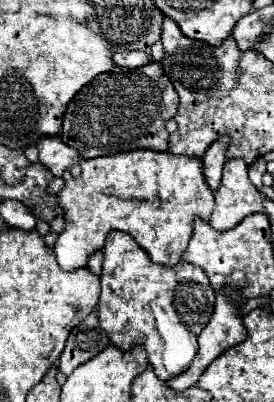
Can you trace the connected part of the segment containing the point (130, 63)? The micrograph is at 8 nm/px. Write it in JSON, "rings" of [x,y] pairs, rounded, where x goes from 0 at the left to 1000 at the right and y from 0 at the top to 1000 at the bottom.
{"rings":[[[460,129],[460,134],[416,134],[416,159],[445,169],[511,169],[540,159],[540,139],[526,129]]]}

